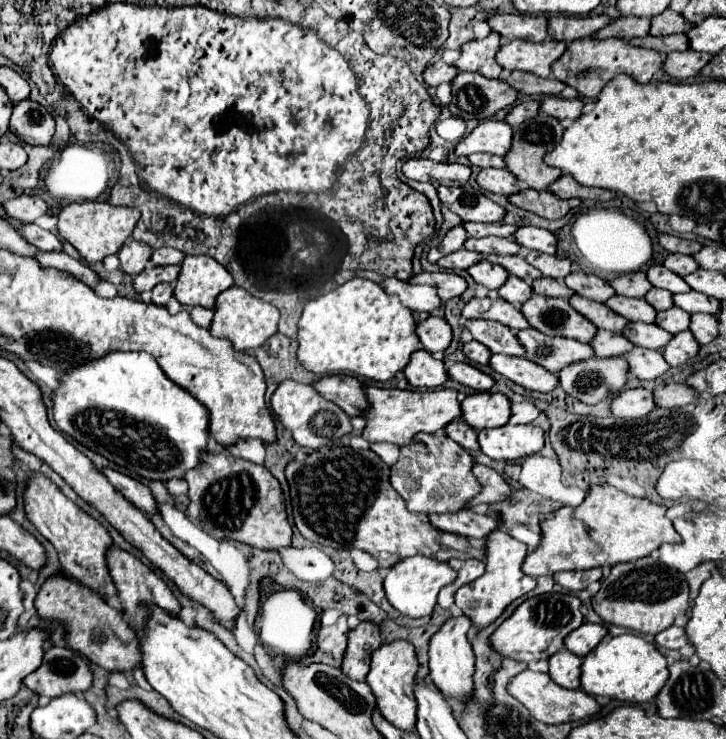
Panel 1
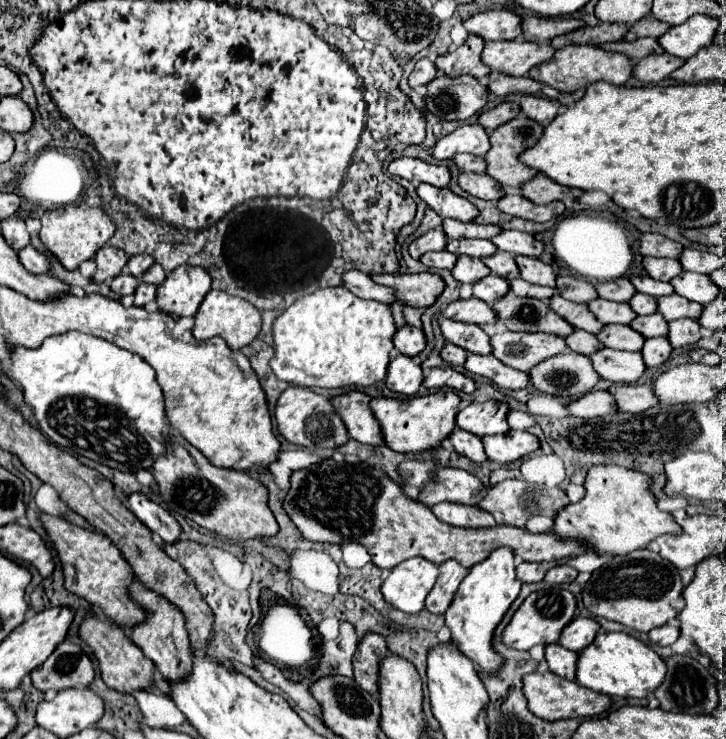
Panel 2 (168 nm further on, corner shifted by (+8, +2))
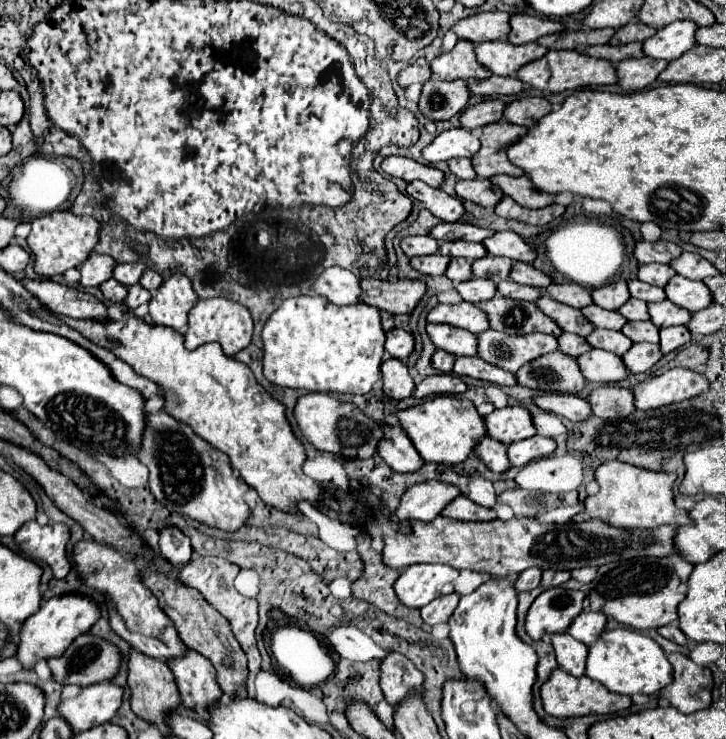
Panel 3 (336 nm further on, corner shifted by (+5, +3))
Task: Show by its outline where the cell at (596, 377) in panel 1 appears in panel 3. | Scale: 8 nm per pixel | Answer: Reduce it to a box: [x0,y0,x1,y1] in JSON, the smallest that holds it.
[515,351,585,393]

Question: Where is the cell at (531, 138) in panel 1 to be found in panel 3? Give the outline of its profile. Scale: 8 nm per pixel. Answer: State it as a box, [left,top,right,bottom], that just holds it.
[473,121,527,179]

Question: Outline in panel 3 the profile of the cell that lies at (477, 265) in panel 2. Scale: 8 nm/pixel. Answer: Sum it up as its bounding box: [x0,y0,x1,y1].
[445,257,473,285]

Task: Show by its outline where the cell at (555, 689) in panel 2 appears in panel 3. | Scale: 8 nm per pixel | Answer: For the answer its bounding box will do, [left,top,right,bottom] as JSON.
[541,669,631,717]

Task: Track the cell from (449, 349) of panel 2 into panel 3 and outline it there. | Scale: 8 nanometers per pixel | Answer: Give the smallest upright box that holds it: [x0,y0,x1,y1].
[433,349,455,373]

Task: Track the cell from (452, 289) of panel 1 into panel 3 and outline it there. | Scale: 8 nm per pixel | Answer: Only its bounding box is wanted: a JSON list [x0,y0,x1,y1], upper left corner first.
[361,277,427,315]

